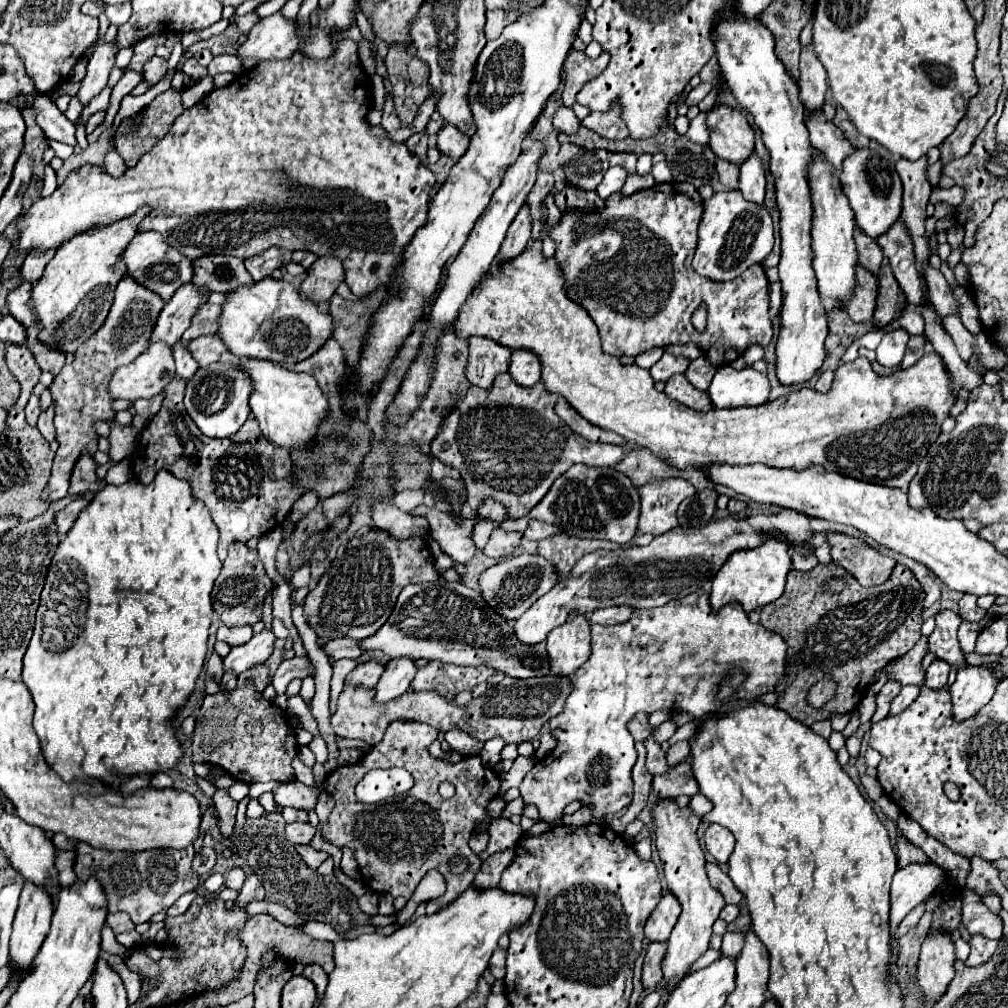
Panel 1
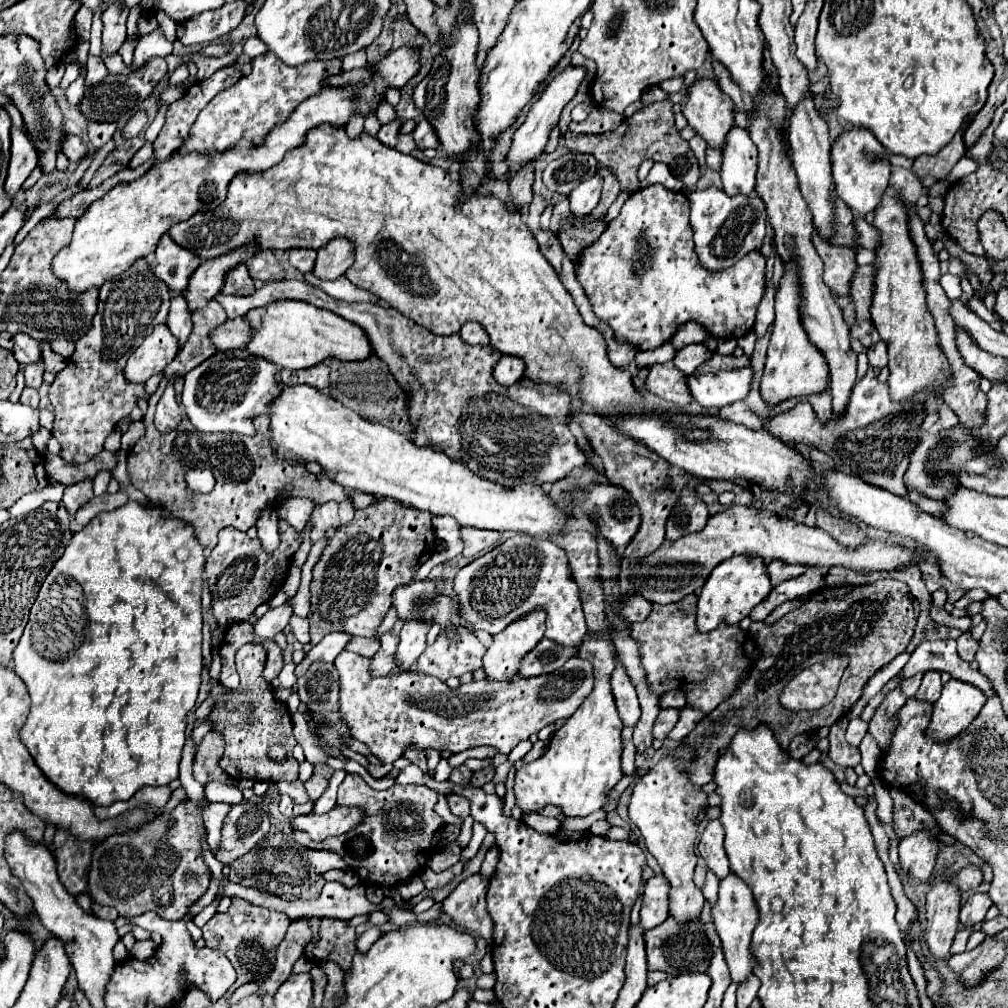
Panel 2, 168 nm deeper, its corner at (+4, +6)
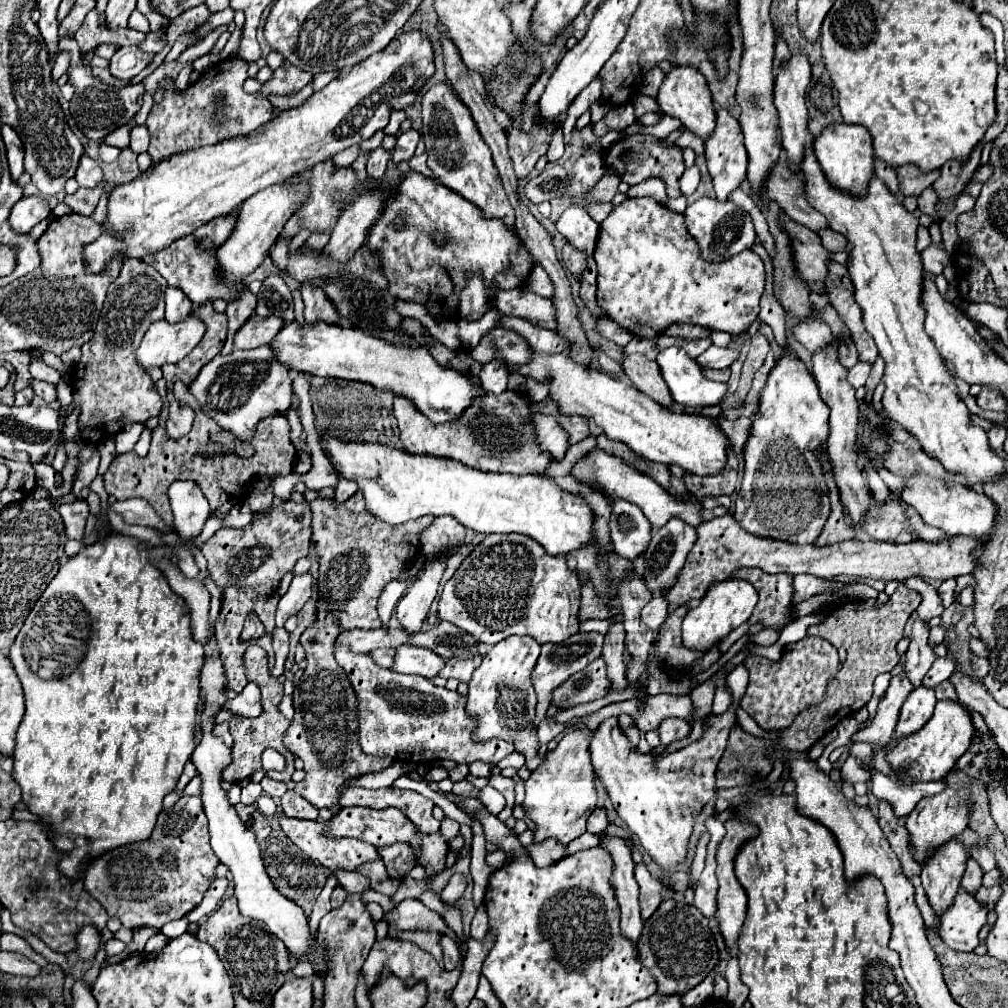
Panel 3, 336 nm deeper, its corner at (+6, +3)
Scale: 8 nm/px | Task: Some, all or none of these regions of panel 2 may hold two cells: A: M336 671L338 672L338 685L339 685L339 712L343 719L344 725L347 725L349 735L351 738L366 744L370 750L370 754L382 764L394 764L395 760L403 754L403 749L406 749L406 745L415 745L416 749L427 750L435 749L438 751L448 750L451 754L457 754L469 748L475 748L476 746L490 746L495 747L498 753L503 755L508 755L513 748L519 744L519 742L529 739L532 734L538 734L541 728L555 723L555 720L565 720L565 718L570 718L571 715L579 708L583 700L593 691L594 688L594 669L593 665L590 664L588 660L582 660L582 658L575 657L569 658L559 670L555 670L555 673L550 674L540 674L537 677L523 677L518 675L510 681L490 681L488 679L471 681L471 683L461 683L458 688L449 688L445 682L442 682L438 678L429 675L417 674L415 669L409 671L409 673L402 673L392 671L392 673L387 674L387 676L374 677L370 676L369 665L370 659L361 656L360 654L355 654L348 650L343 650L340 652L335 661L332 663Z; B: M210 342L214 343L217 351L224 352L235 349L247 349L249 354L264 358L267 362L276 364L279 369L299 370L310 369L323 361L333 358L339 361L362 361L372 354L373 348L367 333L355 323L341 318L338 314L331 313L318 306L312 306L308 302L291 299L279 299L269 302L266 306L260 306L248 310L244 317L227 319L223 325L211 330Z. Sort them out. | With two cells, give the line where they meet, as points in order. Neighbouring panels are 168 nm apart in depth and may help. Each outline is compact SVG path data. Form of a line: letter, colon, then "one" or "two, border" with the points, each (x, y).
A: one
B: two, border (244, 316), (250, 330), (250, 337), (244, 345), (245, 348)

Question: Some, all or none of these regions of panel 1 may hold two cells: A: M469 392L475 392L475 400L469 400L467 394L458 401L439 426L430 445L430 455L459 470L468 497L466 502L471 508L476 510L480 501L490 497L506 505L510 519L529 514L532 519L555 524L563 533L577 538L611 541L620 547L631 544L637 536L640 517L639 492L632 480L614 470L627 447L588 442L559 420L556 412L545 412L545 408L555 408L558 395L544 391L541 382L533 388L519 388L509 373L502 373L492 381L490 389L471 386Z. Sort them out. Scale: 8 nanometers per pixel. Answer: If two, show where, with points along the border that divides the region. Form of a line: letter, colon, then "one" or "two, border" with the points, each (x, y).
A: two, border (613, 467), (587, 466), (584, 463), (573, 464), (550, 486), (529, 513)

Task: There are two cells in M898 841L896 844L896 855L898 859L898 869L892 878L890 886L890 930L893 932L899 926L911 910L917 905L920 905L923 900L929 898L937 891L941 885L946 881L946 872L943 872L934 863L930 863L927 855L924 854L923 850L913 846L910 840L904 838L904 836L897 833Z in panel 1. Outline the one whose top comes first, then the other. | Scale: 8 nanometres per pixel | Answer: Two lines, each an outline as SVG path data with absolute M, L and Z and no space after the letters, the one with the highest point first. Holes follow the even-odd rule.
M897 833L898 841L896 844L896 855L898 859L898 869L905 868L908 864L930 864L929 858L924 854L923 850L913 846L910 840L904 838L904 836Z
M912 863L897 869L890 886L890 930L895 932L903 918L946 880L946 872L934 863Z

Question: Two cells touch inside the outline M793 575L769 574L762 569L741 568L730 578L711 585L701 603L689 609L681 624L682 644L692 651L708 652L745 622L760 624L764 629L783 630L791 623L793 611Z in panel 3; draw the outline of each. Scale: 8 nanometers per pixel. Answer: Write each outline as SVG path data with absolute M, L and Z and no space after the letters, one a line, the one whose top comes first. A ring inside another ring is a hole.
M741 568L733 571L730 579L743 579L752 583L758 601L749 617L749 625L760 624L764 629L783 630L791 623L793 611L793 575L769 574L762 569Z
M727 578L711 585L700 601L699 605L685 614L681 624L682 644L692 651L708 652L712 647L718 646L734 629L748 622L758 601L758 594L752 583L743 579Z

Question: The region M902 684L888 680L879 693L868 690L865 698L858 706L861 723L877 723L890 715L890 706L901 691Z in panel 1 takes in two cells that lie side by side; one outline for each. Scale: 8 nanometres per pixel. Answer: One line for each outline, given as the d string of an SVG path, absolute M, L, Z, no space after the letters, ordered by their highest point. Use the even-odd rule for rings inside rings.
M888 680L880 692L877 693L876 709L870 722L877 723L890 715L890 706L901 691L902 684L895 680Z
M868 690L865 698L863 698L862 702L858 706L861 723L868 723L871 721L876 709L876 700L877 693L873 692L873 690Z

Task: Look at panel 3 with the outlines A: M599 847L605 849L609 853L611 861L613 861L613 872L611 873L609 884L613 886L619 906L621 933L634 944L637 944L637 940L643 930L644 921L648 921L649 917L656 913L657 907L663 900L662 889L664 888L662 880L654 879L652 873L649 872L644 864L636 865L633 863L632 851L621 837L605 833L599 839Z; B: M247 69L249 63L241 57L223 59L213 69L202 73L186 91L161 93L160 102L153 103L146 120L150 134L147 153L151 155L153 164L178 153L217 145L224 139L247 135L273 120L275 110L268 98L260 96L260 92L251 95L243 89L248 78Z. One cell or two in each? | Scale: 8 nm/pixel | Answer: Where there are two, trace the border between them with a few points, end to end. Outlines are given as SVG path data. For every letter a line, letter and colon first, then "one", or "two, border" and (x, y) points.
A: two, border (636, 865), (633, 870), (633, 878), (638, 889), (639, 913), (643, 922)
B: one

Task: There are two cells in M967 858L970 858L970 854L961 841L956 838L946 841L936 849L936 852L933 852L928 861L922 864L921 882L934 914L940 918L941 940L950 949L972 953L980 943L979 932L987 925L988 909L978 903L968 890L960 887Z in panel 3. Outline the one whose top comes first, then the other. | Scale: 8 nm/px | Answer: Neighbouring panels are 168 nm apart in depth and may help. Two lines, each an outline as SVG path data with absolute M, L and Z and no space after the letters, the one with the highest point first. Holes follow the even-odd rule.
M946 841L922 864L921 882L934 914L940 918L957 896L966 868L968 850L961 841Z
M957 890L956 898L940 917L941 940L955 951L972 953L979 945L979 932L987 925L988 909L968 890Z

